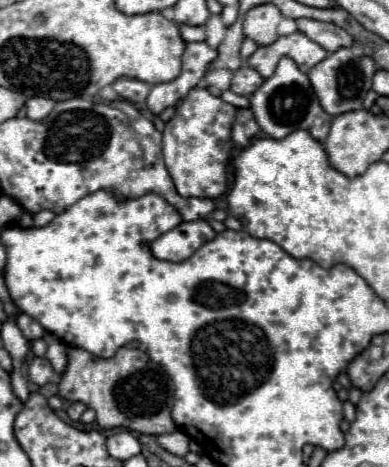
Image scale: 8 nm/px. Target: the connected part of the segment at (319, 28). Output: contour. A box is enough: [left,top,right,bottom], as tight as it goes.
[296,17,354,51]

